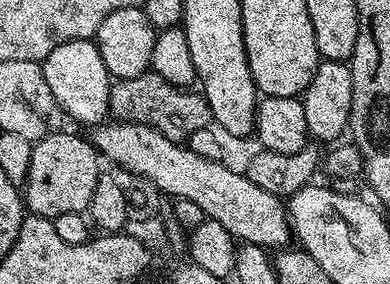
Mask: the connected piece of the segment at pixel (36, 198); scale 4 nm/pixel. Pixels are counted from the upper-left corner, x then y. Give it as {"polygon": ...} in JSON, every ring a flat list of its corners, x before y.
{"polygon":[[61,129,34,144,28,182,22,191,22,198,31,214,45,215,53,221,59,220,59,215,87,212,90,197,94,197,94,185,102,173,102,159,95,146,80,135,67,135,66,132]]}

